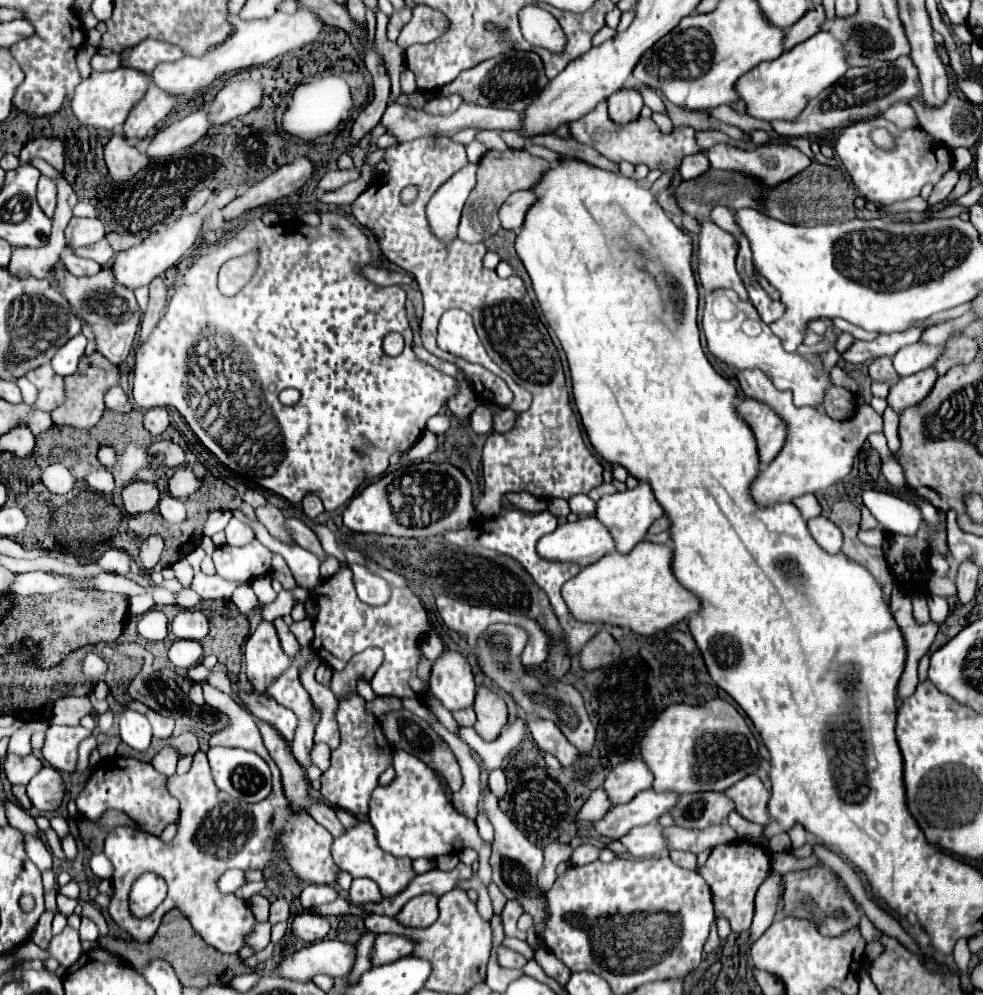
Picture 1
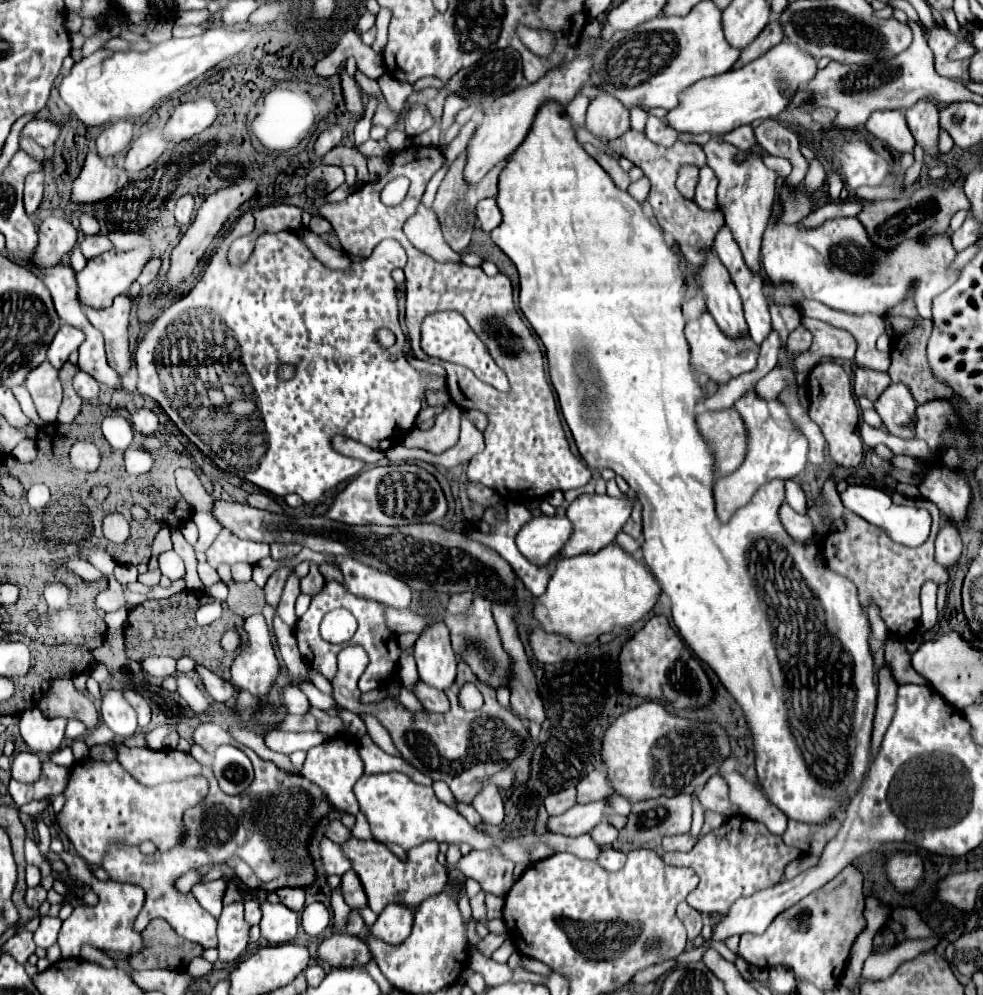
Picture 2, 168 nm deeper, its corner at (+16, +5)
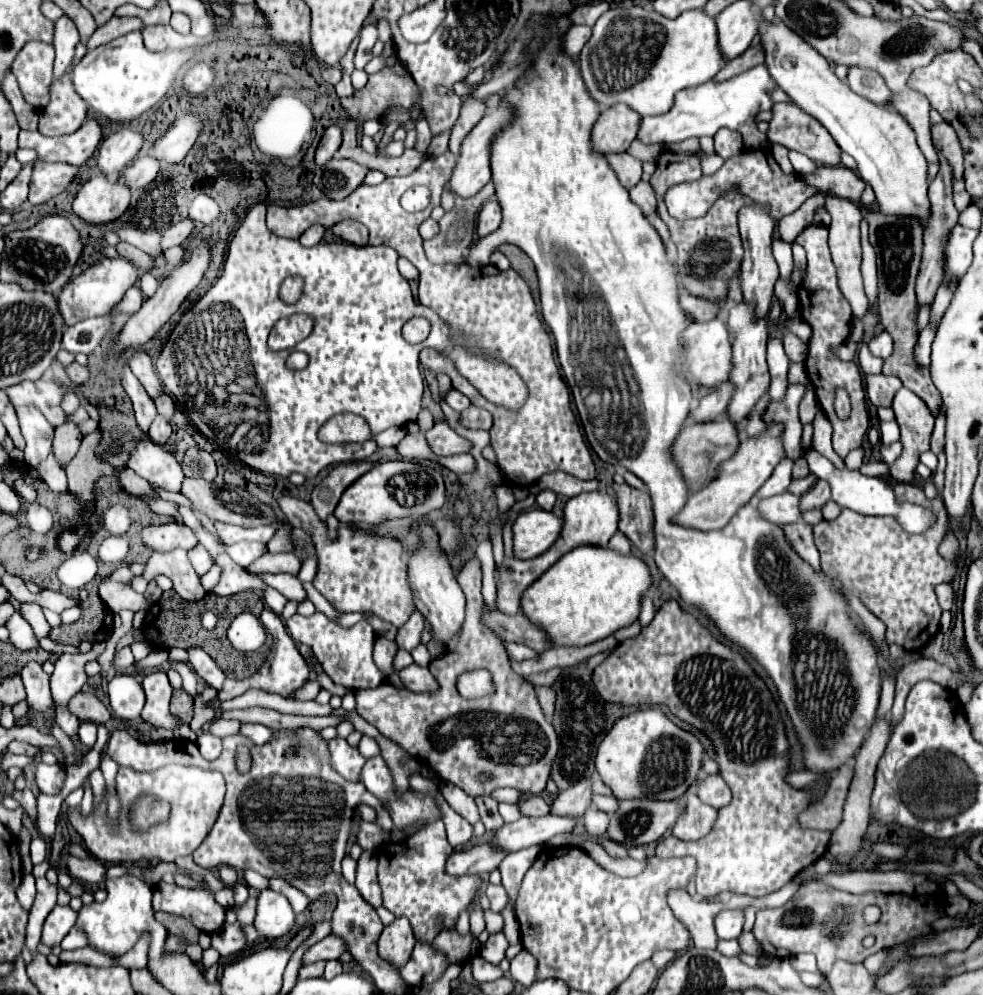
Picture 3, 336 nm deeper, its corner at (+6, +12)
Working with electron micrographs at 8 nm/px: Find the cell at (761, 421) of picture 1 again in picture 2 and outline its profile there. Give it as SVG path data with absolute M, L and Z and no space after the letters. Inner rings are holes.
M730 407L724 411L706 411L696 417L698 429L710 441L716 457L718 475L728 475L744 463L748 429L740 413Z

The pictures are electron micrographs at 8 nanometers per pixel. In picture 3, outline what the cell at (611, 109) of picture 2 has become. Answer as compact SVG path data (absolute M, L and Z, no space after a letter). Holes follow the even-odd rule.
M624 104L604 110L592 130L592 150L606 154L622 154L632 144L640 126L640 116Z

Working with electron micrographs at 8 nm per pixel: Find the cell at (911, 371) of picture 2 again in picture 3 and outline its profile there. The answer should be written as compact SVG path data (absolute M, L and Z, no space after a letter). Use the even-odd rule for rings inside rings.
M866 212L866 220L870 224L870 244L874 246L878 254L878 290L880 290L880 318L886 328L886 332L894 340L892 354L884 360L882 374L886 376L898 376L904 384L904 388L912 390L916 396L920 396L930 412L936 416L938 408L942 406L940 392L930 380L930 370L914 362L914 344L918 336L916 316L916 292L914 282L918 276L918 266L922 260L922 234L924 228L914 218L898 218L898 216L882 216L880 212Z

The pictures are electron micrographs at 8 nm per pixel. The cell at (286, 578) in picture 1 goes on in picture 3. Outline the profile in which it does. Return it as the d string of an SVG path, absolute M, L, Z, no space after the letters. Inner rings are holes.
M198 544L188 552L190 564L199 576L204 575L212 566L212 560L208 551Z

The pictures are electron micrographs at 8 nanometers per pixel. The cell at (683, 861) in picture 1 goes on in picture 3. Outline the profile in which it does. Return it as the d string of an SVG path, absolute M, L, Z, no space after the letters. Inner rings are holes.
M686 794L686 812L676 820L672 834L680 840L700 840L706 836L716 820L718 810L704 804L698 796Z

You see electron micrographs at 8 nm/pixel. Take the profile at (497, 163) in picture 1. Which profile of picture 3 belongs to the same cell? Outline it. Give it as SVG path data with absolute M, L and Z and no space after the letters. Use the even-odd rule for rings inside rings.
M486 184L476 196L462 200L456 198L452 212L446 212L440 220L440 232L436 238L424 242L426 258L434 264L464 264L464 254L472 244L476 230L476 216L486 198L494 194L494 184Z

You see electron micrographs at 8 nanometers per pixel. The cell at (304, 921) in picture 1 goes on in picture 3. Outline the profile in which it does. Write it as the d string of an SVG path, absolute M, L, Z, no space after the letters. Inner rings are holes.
M262 890L258 894L254 928L264 938L280 938L294 926L294 912L286 896L274 890Z

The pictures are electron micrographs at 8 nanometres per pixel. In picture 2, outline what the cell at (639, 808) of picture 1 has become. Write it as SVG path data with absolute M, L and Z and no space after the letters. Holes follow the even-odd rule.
M592 801L586 805L574 805L564 815L550 817L548 829L564 835L582 835L590 833L608 813L608 801Z

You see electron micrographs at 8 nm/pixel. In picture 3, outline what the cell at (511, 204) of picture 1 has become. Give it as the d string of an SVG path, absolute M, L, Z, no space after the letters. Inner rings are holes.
M488 202L480 214L478 214L478 236L486 236L490 232L494 232L502 222L502 208L498 202Z

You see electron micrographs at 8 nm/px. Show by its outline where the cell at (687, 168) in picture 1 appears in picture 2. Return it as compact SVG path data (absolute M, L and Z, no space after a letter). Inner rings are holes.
M684 165L678 171L678 179L676 179L676 189L682 193L682 197L686 199L694 199L694 187L698 181L698 169L692 165Z

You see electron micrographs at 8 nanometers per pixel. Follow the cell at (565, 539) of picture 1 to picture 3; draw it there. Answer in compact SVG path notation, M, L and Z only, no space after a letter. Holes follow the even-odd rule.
M542 508L524 510L512 522L514 558L534 558L546 552L562 530L562 518Z

